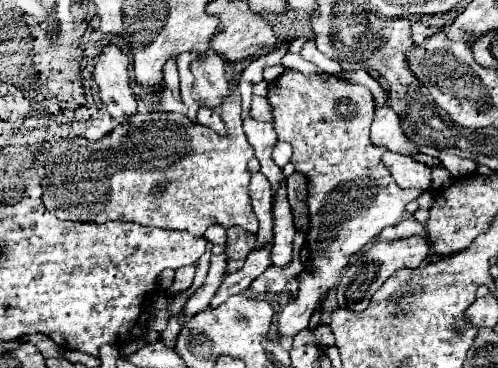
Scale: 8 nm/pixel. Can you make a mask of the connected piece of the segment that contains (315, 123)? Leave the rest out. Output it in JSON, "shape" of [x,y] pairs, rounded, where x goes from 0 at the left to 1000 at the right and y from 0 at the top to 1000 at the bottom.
{"shape":[[[578,190],[538,234],[538,272],[550,293],[550,353],[558,364],[558,380],[586,391],[590,418],[582,440],[590,446],[598,473],[614,478],[618,495],[618,723],[602,739],[602,799],[594,799],[594,810],[586,810],[558,859],[558,902],[570,918],[586,918],[594,902],[618,891],[627,848],[639,837],[639,821],[659,804],[687,734],[699,723],[707,690],[723,685],[735,663],[743,663],[767,620],[799,609],[811,592],[815,554],[835,543],[847,516],[799,511],[767,440],[775,402],[751,397],[743,386],[743,337],[751,326],[755,288],[739,239],[699,228],[679,207],[663,201],[614,212],[598,190]]]}

